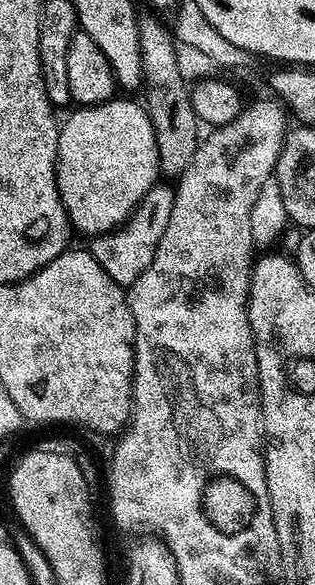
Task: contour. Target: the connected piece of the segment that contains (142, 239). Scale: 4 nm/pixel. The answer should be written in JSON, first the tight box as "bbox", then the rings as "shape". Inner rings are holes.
{"bbox":[91,182,175,286],"shape":[[[158,182],[142,198],[142,202],[132,211],[127,223],[115,232],[106,236],[97,236],[91,241],[92,257],[121,286],[131,286],[144,271],[156,253],[158,242],[162,242],[162,234],[166,234],[166,226],[170,222],[170,210],[174,210],[175,191],[167,188],[164,182]]]}

